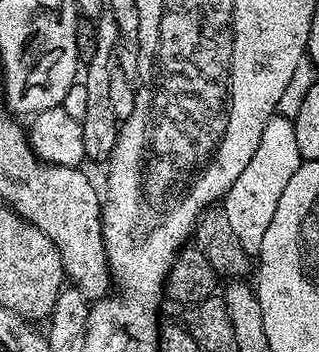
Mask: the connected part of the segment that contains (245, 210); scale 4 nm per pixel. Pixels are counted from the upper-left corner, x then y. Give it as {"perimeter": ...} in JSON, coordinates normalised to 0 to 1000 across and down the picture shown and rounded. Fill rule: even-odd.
{"perimeter":[[[859,324],[837,358],[824,358],[824,392],[812,392],[812,415],[803,418],[787,460],[774,460],[762,494],[737,506],[724,540],[712,540],[699,560],[712,631],[724,631],[724,653],[737,653],[737,676],[749,676],[749,693],[768,716],[815,719],[824,665],[837,665],[837,642],[850,642],[850,616],[862,611],[862,585],[875,585],[875,560],[887,554],[900,517],[912,517],[912,494],[937,483],[947,460],[937,403],[925,403],[915,338]]]}

